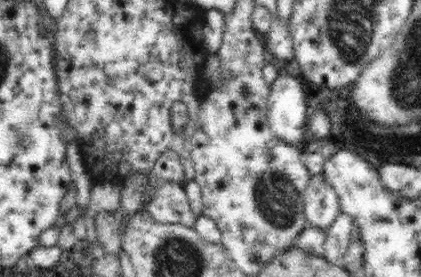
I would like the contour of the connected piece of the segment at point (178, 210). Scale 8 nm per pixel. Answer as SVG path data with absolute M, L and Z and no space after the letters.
M153 182L151 198L144 204L144 208L155 222L195 226L196 217L191 211L184 187L176 182Z

